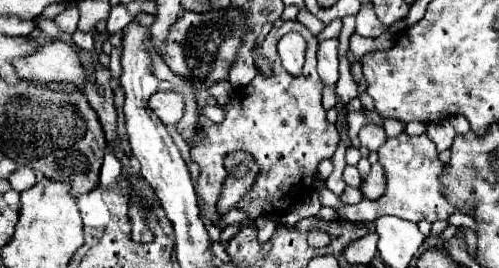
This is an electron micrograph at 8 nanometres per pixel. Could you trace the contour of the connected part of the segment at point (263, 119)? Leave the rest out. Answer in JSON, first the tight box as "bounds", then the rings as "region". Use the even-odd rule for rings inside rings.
{"bounds":[190,22,340,220],"region":[[[284,22],[282,28],[272,28],[264,42],[256,46],[258,54],[270,62],[272,76],[264,78],[258,74],[250,84],[236,88],[230,94],[228,104],[222,106],[224,122],[216,124],[212,120],[204,120],[200,124],[198,142],[190,148],[190,156],[200,168],[195,191],[202,214],[216,214],[216,202],[227,177],[224,158],[238,150],[252,154],[260,168],[259,177],[236,206],[252,220],[262,214],[286,214],[312,192],[320,160],[330,158],[340,142],[340,132],[326,120],[326,110],[322,108],[324,82],[316,72],[316,48],[318,38],[300,22]],[[288,32],[298,32],[308,42],[306,62],[300,76],[286,72],[276,52],[278,40]]]}

